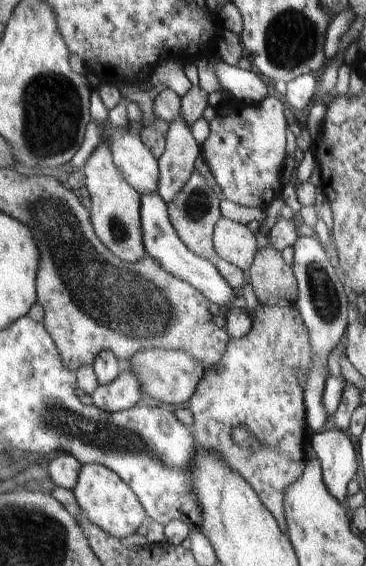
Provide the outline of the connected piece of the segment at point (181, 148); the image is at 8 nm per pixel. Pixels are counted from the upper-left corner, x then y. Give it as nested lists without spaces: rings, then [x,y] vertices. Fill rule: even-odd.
[[[180,113],[180,117],[168,125],[166,151],[157,160],[159,181],[156,191],[164,202],[170,202],[193,175],[200,151],[191,127]]]

